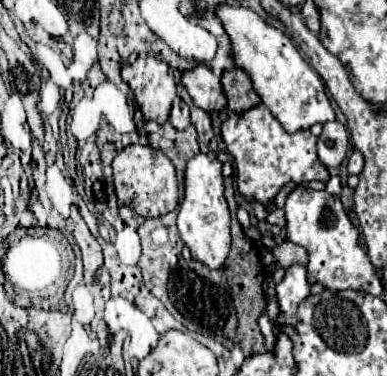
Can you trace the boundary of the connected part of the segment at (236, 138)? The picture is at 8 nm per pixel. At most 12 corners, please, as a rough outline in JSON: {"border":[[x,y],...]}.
{"border":[[263,103],[229,113],[221,137],[247,201],[329,181],[311,131],[287,135]]}

